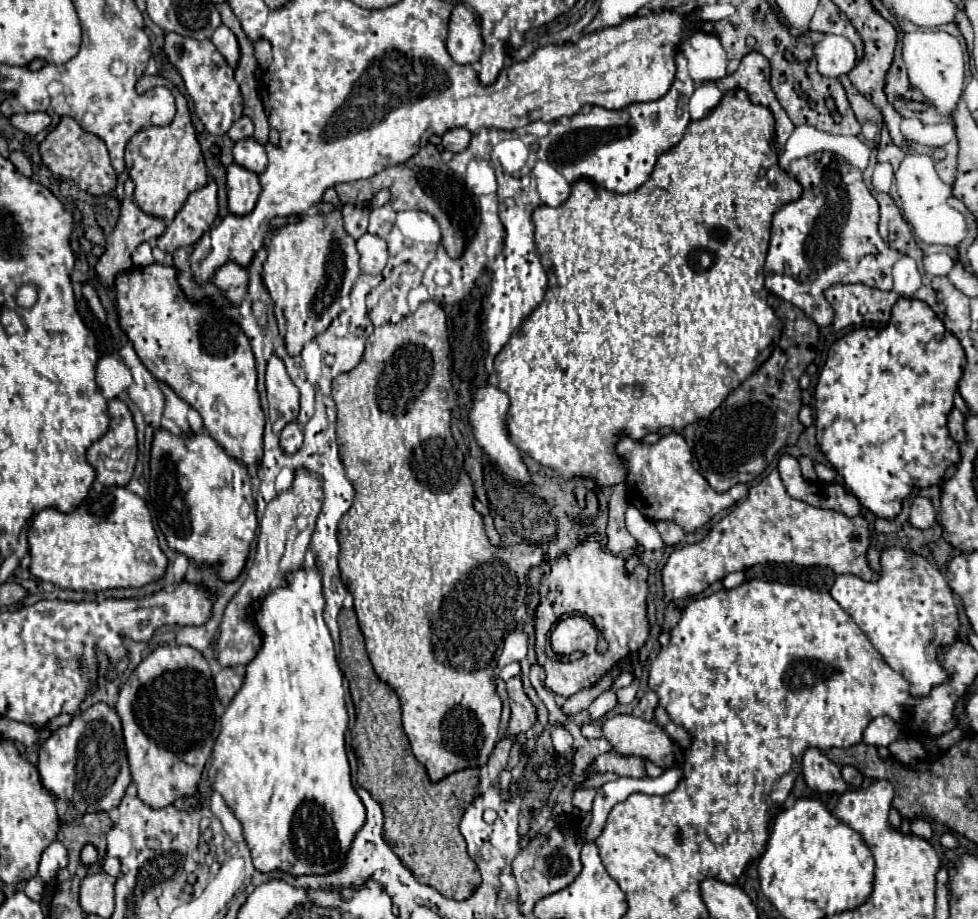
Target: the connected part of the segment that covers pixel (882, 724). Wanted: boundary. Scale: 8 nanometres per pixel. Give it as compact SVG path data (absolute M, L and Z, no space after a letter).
M886 715L872 719L864 731L864 743L876 745L876 747L888 747L900 737L904 737L900 731L900 725Z

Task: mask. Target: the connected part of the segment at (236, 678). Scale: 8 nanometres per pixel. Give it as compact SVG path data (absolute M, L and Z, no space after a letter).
M244 665L236 667L226 667L218 675L214 675L214 685L216 685L216 695L224 707L230 705L232 697L238 693L244 681Z

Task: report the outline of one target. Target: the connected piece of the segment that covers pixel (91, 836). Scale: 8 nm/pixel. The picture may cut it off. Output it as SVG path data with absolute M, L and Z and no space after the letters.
M86 813L78 821L64 823L58 831L58 841L62 841L72 853L86 843L106 847L106 831L110 831L110 827L112 819L106 813Z

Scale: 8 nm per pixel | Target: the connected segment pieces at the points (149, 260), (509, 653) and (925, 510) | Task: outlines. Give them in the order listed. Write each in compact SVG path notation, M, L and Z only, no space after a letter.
M140 243L136 247L136 251L132 253L132 263L134 267L148 267L154 263L154 257L152 257L152 249L148 243Z
M522 631L508 635L508 639L504 643L504 651L498 659L498 667L504 667L514 661L522 661L526 657L526 651L528 651L528 637Z
M916 497L912 501L912 511L910 511L910 523L916 527L916 529L928 529L936 519L936 513L934 513L934 507L928 499L924 497Z

